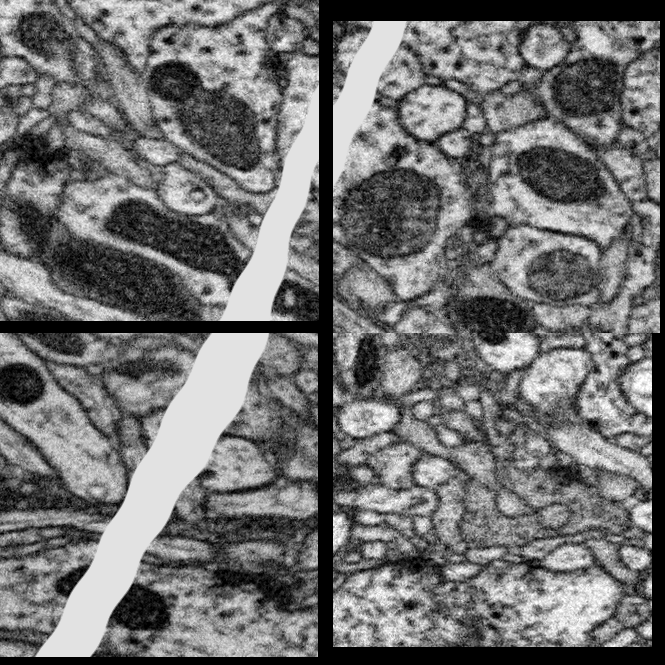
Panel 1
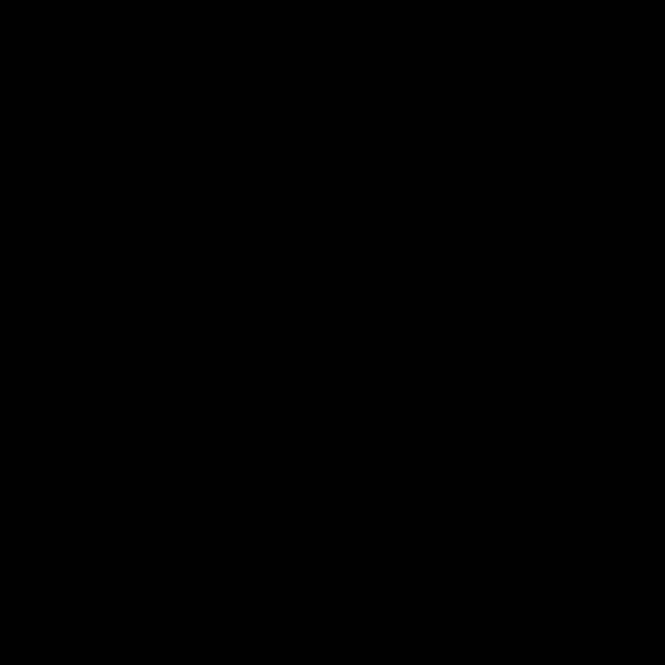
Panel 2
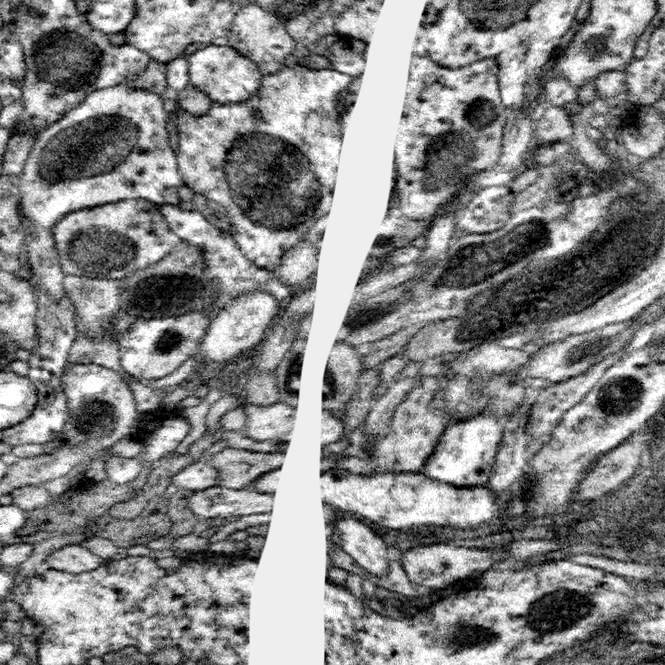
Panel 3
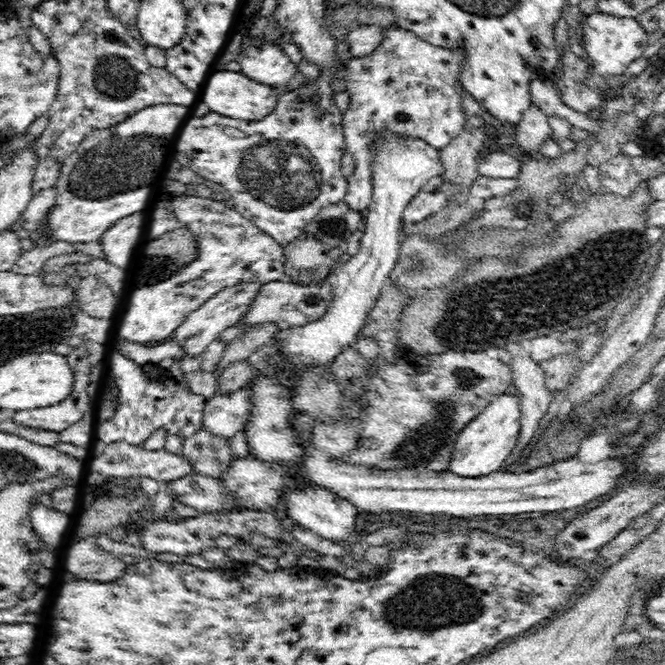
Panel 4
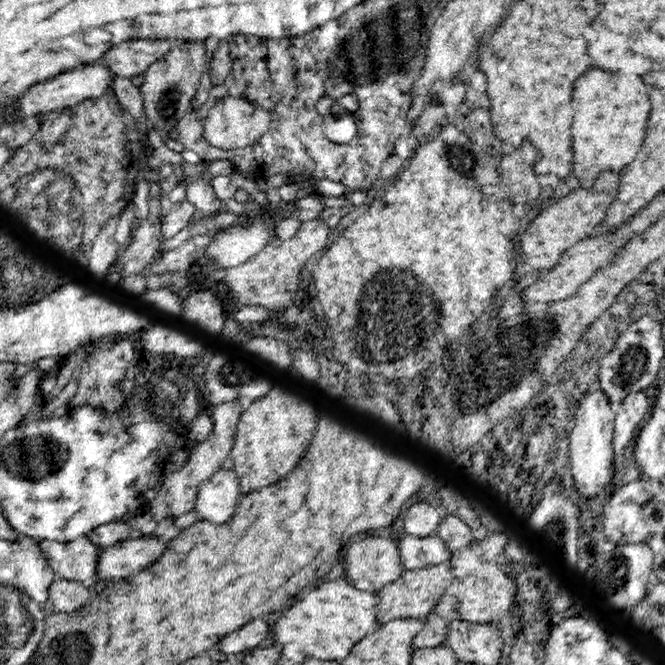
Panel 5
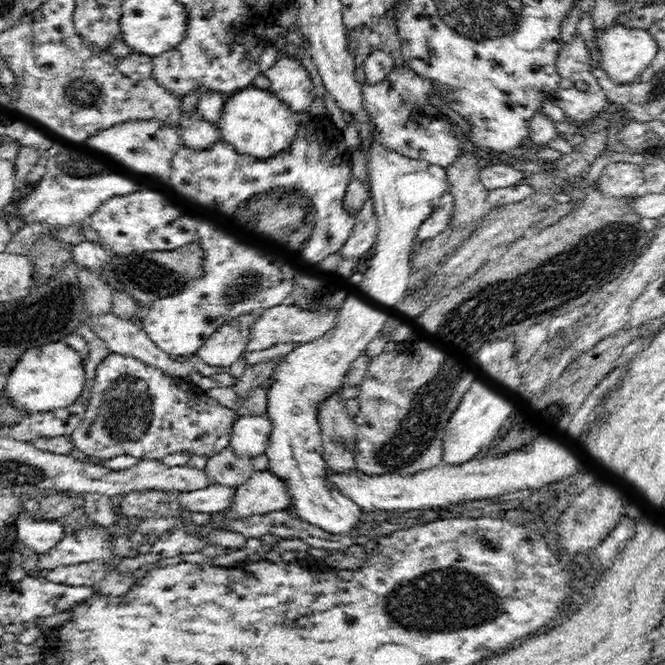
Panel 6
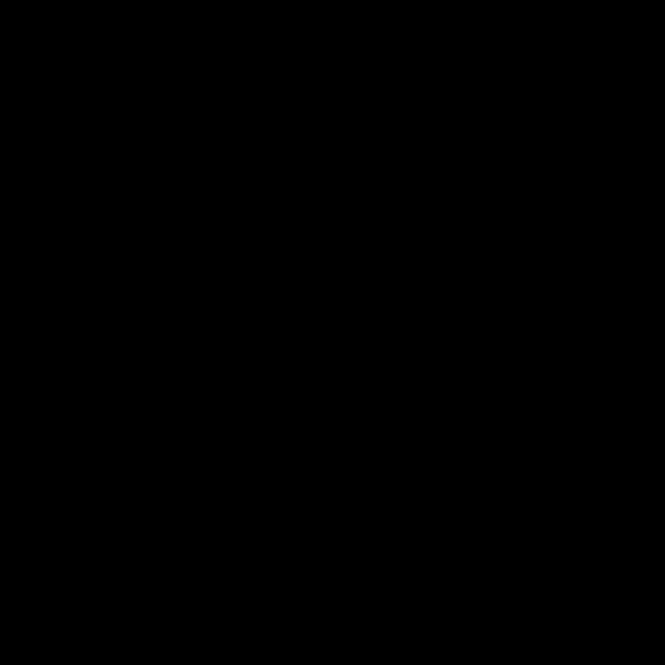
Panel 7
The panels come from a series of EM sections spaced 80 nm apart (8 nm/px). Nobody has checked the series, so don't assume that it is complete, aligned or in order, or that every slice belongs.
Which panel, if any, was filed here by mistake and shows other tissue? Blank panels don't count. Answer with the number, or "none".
5

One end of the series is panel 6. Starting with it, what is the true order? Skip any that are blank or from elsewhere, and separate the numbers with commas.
6, 4, 3, 1

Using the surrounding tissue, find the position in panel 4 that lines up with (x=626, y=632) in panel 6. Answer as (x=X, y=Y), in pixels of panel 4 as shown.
(x=607, y=633)

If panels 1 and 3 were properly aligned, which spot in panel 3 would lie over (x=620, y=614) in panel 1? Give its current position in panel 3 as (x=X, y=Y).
(x=22, y=609)

